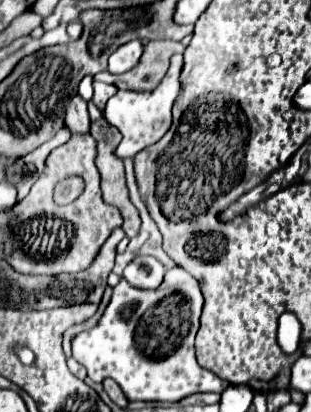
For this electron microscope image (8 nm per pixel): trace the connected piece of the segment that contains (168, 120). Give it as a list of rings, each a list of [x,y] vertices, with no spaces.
[[[174,55],[172,57],[172,65],[170,65],[166,77],[162,79],[162,83],[154,91],[150,91],[150,93],[118,91],[106,103],[104,115],[106,115],[108,123],[112,123],[114,127],[118,127],[118,131],[122,133],[122,143],[116,149],[116,155],[120,159],[134,157],[142,149],[154,145],[170,129],[170,125],[172,125],[172,105],[174,105],[174,99],[176,99],[176,95],[180,91],[178,77],[180,77],[180,71],[182,71],[182,63],[184,63],[184,57],[182,55]]]

